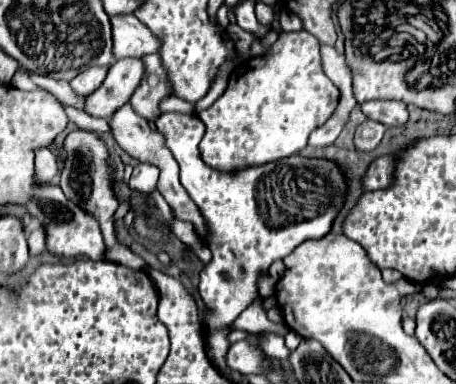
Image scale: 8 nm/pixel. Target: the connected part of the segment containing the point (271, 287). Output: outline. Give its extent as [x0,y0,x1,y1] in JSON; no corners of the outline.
[257,275,276,298]

